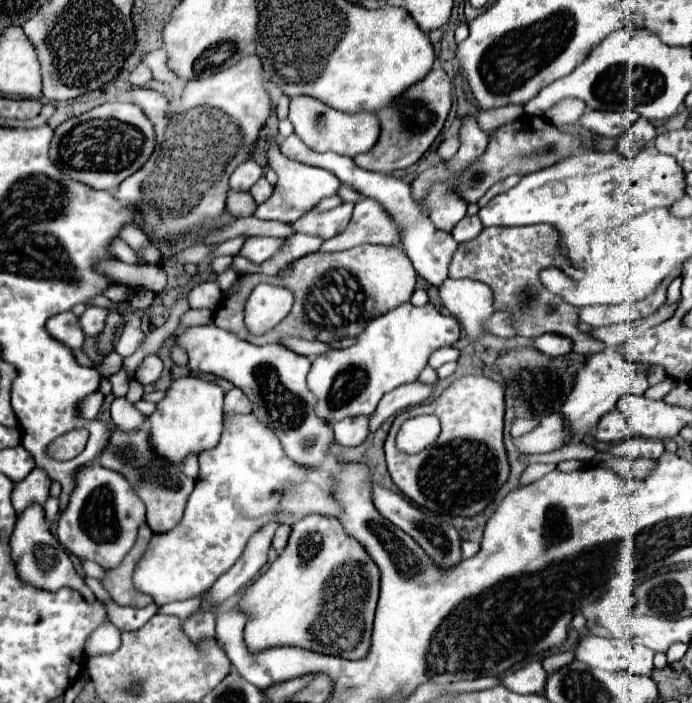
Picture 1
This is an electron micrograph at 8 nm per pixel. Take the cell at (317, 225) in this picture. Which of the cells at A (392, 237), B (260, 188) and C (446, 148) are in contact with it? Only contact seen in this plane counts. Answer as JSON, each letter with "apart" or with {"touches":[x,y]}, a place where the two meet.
{"A":{"touches":[345,227]},"B":"apart","C":"apart"}

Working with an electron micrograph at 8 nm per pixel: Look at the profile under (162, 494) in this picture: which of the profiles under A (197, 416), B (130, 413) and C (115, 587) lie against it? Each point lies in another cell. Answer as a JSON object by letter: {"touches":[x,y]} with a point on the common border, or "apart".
{"A":{"touches":[156,454]},"B":{"touches":[124,430]},"C":{"touches":[150,528]}}

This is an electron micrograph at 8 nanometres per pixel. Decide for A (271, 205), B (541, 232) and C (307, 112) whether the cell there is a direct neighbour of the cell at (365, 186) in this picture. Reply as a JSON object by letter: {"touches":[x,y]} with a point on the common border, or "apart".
{"A":{"touches":[309,165]},"B":{"touches":[451,259]},"C":{"touches":[320,152]}}

